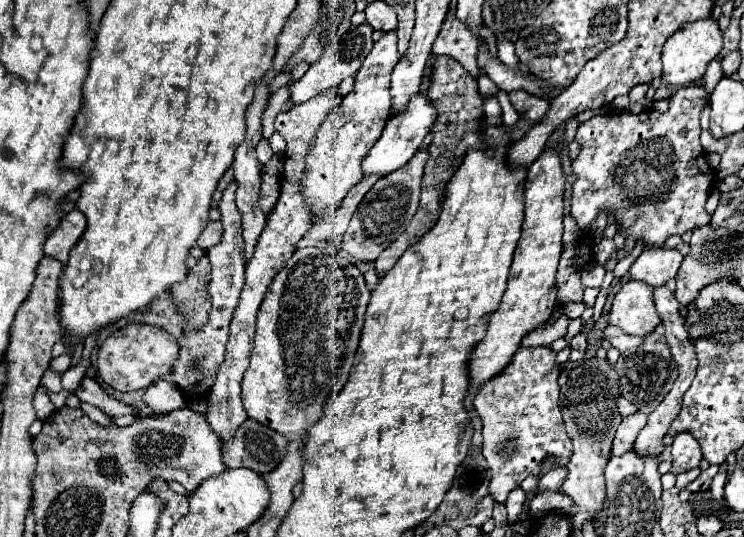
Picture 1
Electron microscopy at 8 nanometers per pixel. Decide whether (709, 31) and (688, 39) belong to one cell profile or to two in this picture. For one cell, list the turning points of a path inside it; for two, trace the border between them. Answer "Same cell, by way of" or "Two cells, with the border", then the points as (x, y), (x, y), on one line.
Same cell, by way of (697, 29)

